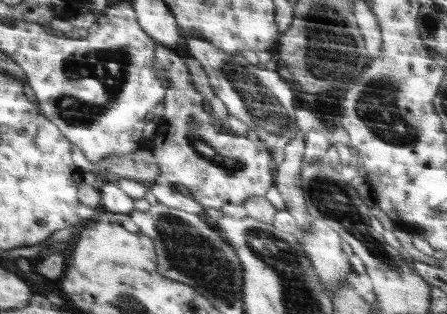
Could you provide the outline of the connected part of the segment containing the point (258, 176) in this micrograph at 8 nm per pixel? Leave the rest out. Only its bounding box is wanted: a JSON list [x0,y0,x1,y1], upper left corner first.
[150,46,274,209]

